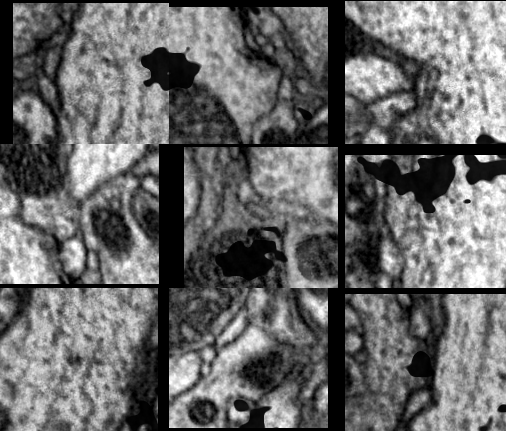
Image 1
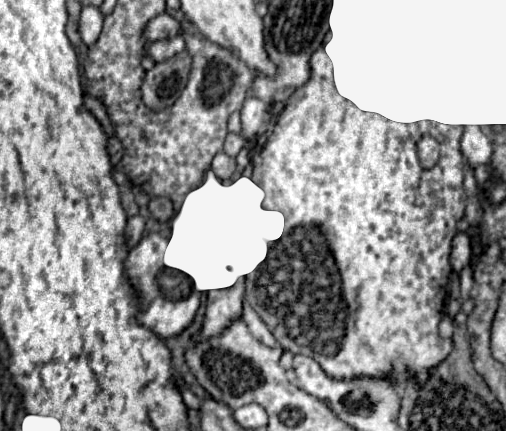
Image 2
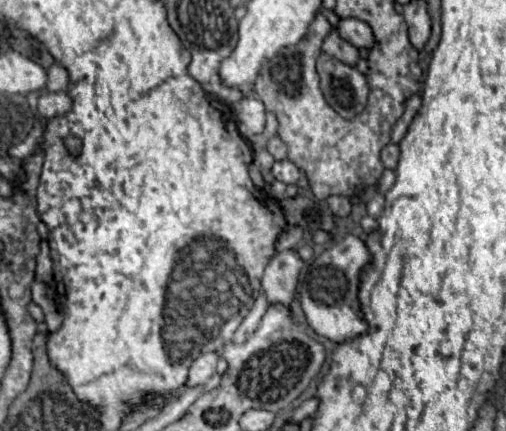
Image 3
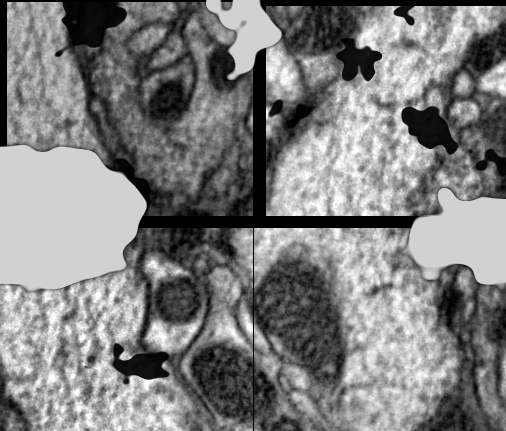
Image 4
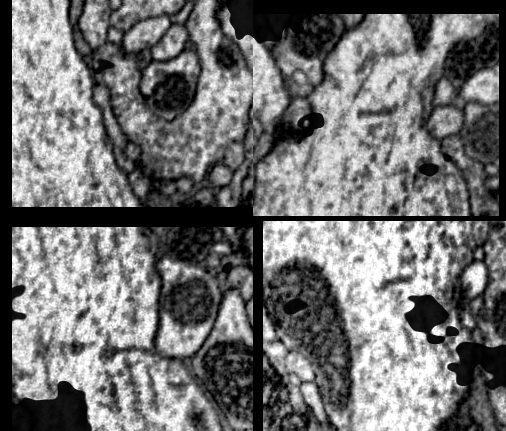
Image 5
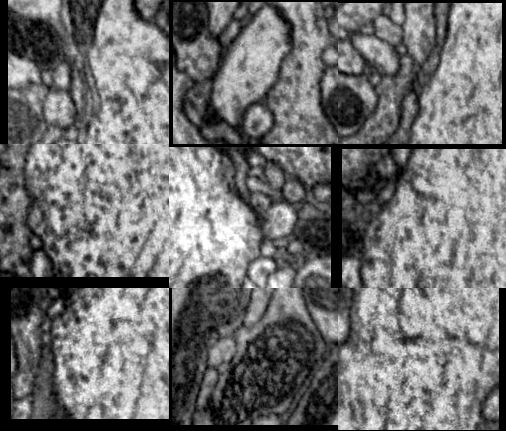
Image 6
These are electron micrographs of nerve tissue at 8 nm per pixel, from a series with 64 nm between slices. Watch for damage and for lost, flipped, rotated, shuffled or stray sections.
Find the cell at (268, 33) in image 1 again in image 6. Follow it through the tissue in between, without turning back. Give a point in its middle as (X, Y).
(294, 190)

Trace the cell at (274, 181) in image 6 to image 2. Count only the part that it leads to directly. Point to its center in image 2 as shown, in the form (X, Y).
(234, 143)

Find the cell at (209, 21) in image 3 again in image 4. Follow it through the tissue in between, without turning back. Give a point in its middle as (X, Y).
(314, 39)

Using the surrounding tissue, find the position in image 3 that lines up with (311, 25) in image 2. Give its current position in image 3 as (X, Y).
(194, 25)

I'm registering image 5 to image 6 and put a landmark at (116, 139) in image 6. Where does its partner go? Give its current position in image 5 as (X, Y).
(389, 153)

